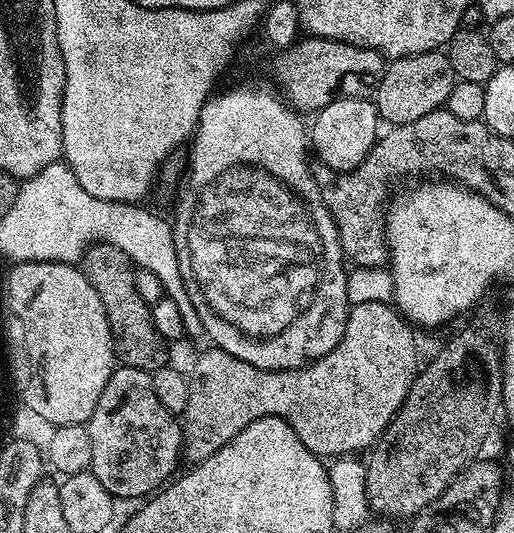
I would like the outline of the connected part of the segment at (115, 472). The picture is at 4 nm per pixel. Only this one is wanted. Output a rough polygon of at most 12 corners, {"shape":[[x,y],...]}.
{"shape":[[118,366],[87,424],[114,500],[144,500],[183,459],[152,374]]}

